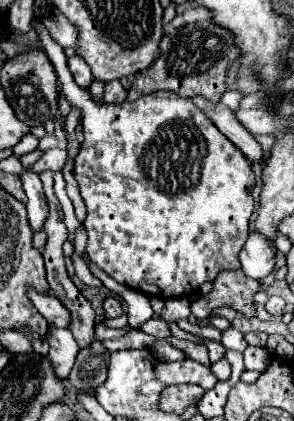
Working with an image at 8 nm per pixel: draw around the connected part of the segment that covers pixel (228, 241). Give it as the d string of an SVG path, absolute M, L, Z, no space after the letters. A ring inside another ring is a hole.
M34 16L32 20L34 28L38 28L38 38L40 38L40 44L42 48L46 50L50 62L54 64L56 68L56 74L58 78L62 80L62 92L66 94L66 98L70 100L72 106L80 108L84 112L82 116L82 132L84 132L84 142L80 146L80 154L76 158L76 180L78 180L78 186L80 186L80 196L86 204L86 210L88 210L88 216L84 220L84 228L86 228L86 234L88 234L88 242L86 242L86 252L90 256L92 262L96 262L104 272L108 272L116 282L132 288L132 290L138 290L146 296L156 296L156 298L178 298L178 296L186 296L194 290L198 290L204 282L212 282L220 272L224 270L236 270L240 268L240 260L238 260L238 254L248 238L248 218L254 210L254 200L252 200L252 188L256 184L256 178L254 178L254 172L252 172L252 164L242 156L242 152L214 126L214 122L202 112L196 108L196 104L190 100L190 98L182 98L174 92L152 92L152 94L144 94L140 96L138 100L134 102L122 102L122 104L94 104L90 100L90 94L88 90L76 86L76 82L72 80L72 74L66 66L66 54L62 50L62 46L52 40L50 32L46 30L46 26L42 24L42 20L38 16ZM192 172L200 172L200 180L198 184L192 188Z

